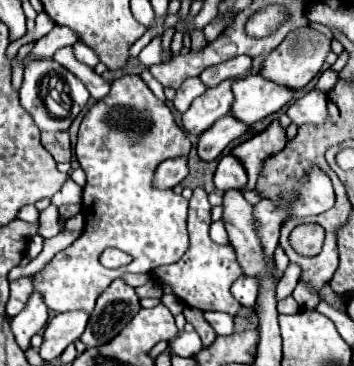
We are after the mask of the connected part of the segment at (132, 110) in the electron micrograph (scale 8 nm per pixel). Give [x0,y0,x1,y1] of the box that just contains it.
[34,74,192,312]

